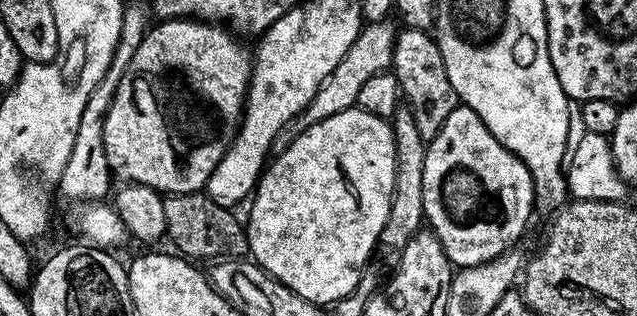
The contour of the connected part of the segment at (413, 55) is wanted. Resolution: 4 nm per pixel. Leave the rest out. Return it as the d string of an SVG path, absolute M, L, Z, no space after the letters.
M403 29L396 38L392 72L398 81L398 89L401 97L415 118L417 131L426 144L430 143L440 132L444 120L448 120L448 115L460 104L458 94L448 80L448 72L444 72L444 56L440 56L440 48L434 42L433 37L425 30Z

